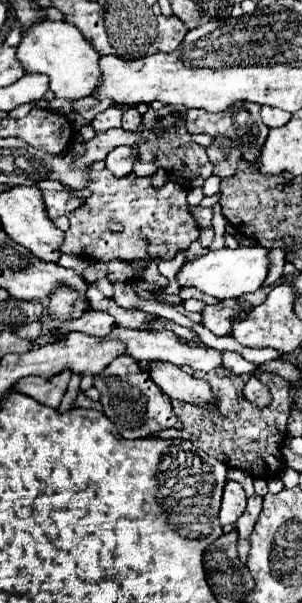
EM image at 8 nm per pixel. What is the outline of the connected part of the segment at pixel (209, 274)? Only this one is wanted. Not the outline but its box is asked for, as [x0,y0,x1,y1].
[176,245,270,299]

